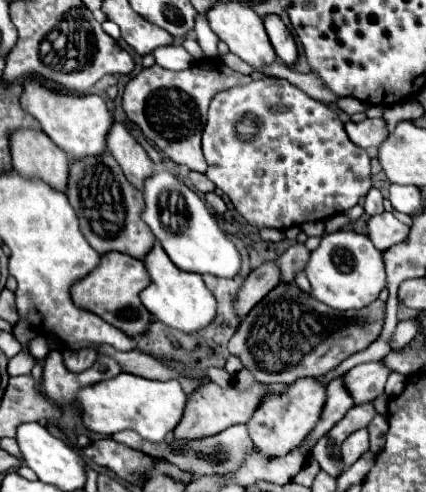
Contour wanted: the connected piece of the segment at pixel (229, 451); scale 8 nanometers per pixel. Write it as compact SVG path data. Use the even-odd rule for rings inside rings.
M235 424L227 430L223 430L221 434L215 434L213 438L205 438L205 440L197 440L197 442L173 442L173 438L167 438L167 442L145 442L143 438L137 438L137 434L133 432L117 432L113 436L113 440L145 452L149 456L161 456L161 458L169 458L175 466L185 466L185 470L197 470L197 476L209 476L209 474L225 474L235 470L245 454L249 454L249 450L253 450L253 442L245 430L245 424Z

